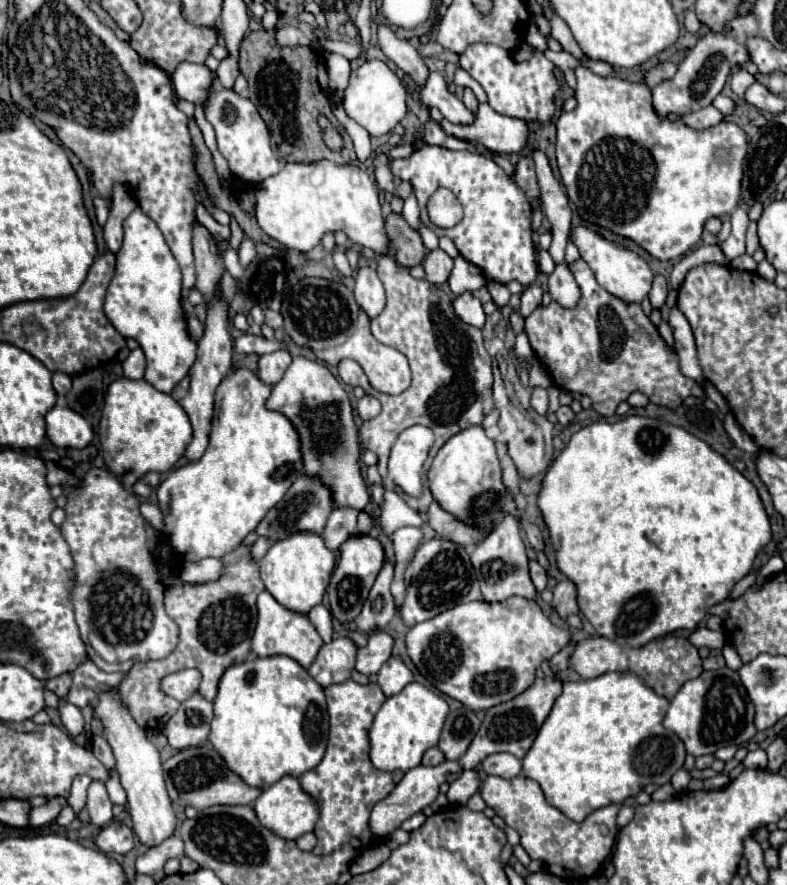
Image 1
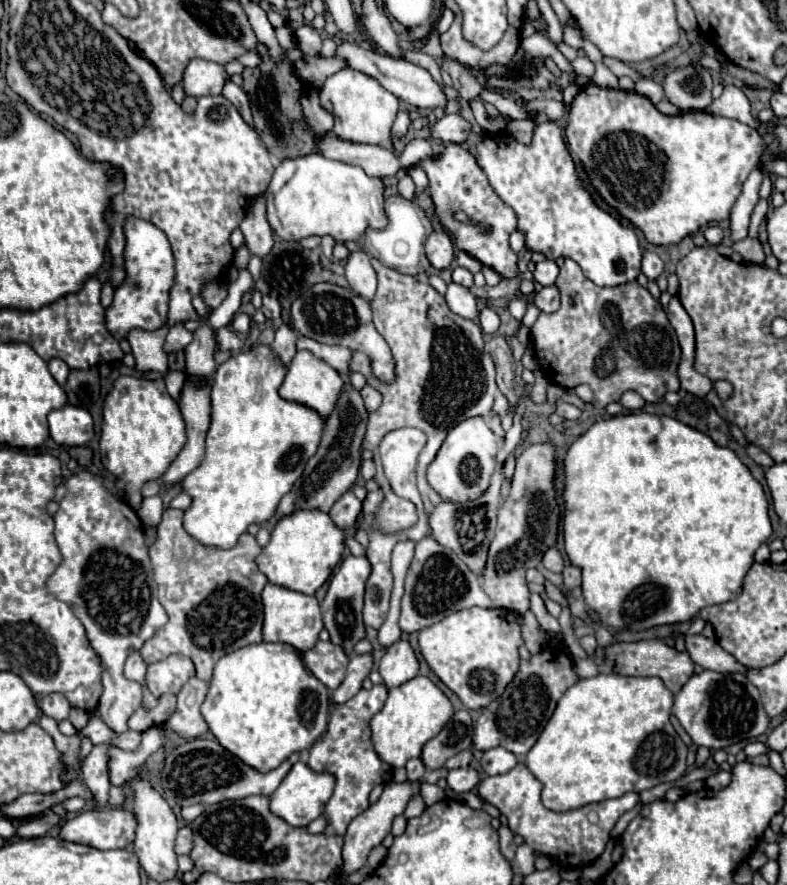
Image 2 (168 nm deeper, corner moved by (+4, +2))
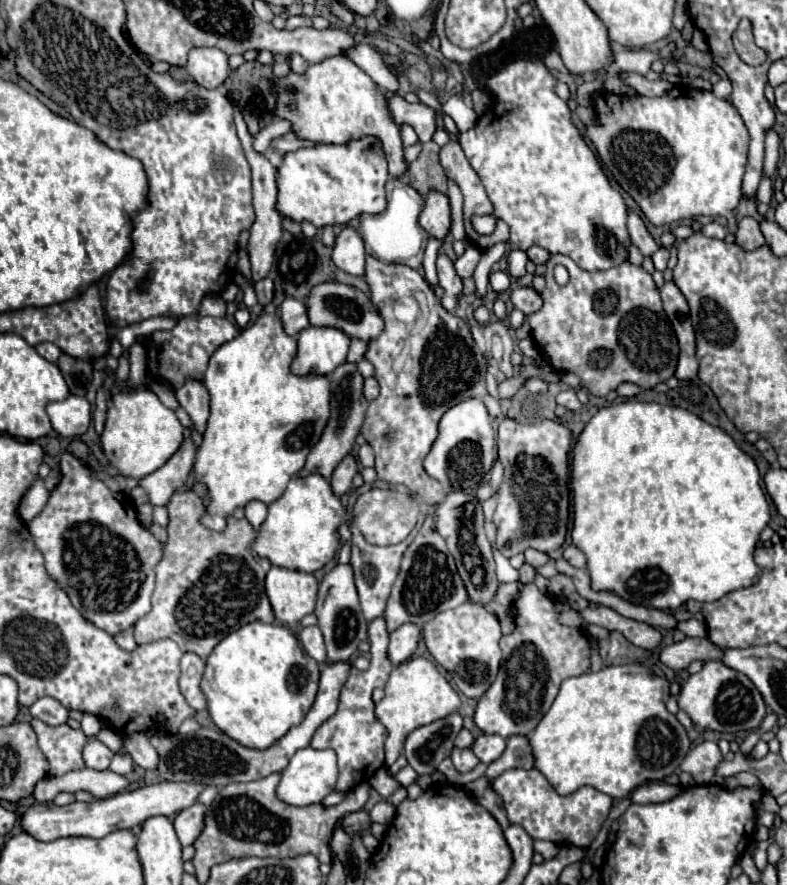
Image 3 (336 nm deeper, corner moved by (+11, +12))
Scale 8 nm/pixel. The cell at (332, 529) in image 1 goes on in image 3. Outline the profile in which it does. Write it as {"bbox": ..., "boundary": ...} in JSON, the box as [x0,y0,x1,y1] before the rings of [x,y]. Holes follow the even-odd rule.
{"bbox":[330,456,358,496],"boundary":[[[346,456],[346,458],[338,464],[338,468],[334,470],[334,474],[332,474],[332,480],[330,480],[332,492],[334,492],[336,496],[346,494],[346,492],[352,488],[352,478],[354,478],[356,472],[358,472],[356,460],[354,460],[352,456]]]}

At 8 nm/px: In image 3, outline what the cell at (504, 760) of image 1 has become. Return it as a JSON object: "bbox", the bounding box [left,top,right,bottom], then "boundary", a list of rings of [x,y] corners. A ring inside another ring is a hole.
{"bbox":[472,734,506,764],"boundary":[[[482,734],[476,738],[476,742],[472,744],[472,752],[476,754],[476,758],[484,764],[494,762],[496,758],[500,758],[500,754],[506,750],[506,740],[502,736],[488,736]]]}

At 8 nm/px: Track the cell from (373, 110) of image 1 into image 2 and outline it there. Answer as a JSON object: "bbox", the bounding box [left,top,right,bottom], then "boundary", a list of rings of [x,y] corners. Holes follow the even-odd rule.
{"bbox":[319,68,399,150],"boundary":[[[343,68],[323,82],[319,90],[319,100],[321,106],[333,114],[333,132],[337,138],[355,144],[377,144],[393,150],[391,126],[399,110],[399,98],[387,92],[377,80],[371,80],[363,72]]]}

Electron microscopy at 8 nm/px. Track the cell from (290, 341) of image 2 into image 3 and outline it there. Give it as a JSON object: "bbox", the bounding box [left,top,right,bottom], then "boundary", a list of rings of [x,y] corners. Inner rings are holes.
{"bbox":[280,298,308,336],"boundary":[[[286,298],[280,308],[280,320],[282,320],[284,332],[288,336],[296,336],[300,330],[304,330],[308,326],[304,302],[296,300],[296,298]]]}

